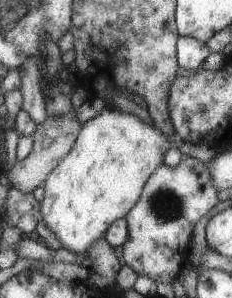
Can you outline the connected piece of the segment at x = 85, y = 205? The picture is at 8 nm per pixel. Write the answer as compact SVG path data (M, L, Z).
M104 105L100 113L81 123L78 135L70 151L48 173L42 183L44 197L39 202L39 213L46 227L54 233L61 247L72 253L82 253L116 220L126 217L137 203L144 185L155 169L162 165L162 156L170 148L178 147L160 135L153 125L148 125L137 116L124 113L117 107Z

